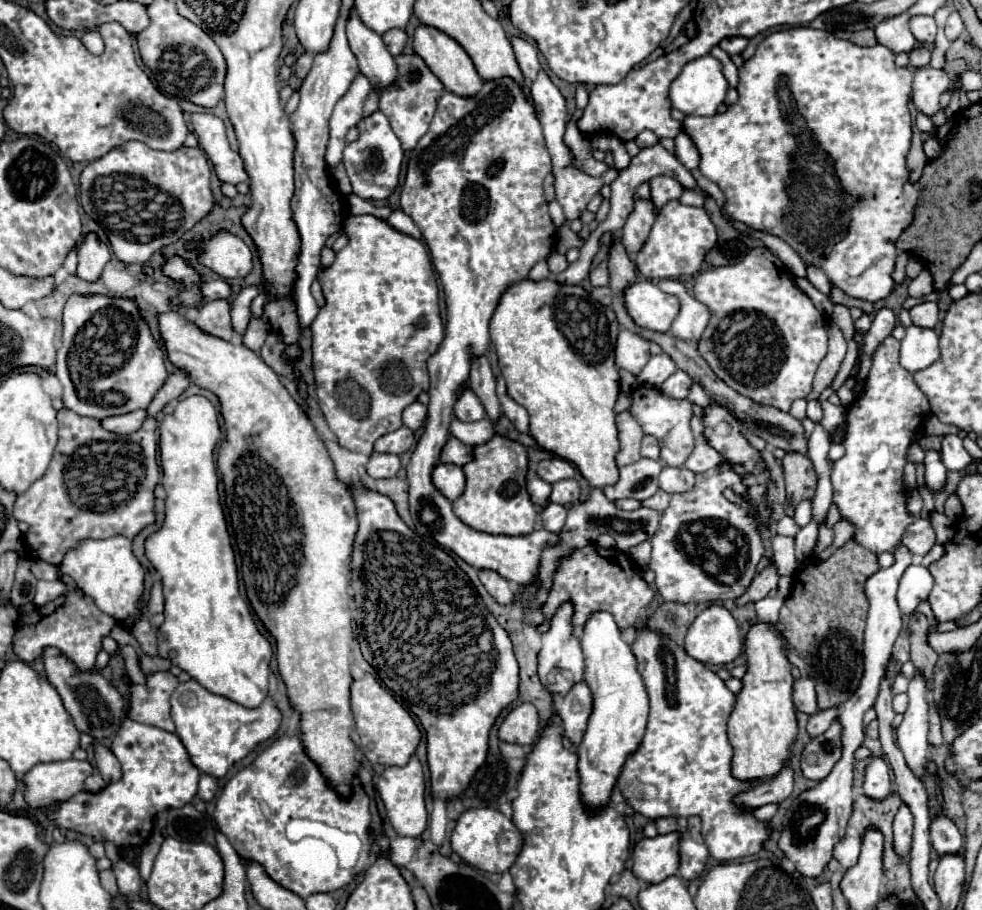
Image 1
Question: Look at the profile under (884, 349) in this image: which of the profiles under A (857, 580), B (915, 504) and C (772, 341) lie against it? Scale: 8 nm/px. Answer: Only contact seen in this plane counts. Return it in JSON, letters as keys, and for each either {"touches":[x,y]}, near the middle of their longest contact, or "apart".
{"A":{"touches":[864,547]},"B":{"touches":[906,505]},"C":"apart"}

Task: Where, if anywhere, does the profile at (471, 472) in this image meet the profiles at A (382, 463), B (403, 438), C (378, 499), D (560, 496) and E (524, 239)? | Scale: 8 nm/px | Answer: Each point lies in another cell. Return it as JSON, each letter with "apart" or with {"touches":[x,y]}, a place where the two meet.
{"A":"apart","B":"apart","C":"apart","D":"apart","E":{"touches":[481,530]}}

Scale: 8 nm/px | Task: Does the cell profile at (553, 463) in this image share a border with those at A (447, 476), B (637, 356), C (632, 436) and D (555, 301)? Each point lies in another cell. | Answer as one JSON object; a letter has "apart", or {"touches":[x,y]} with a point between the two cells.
{"A":"apart","B":"apart","C":"apart","D":{"touches":[566,460]}}

